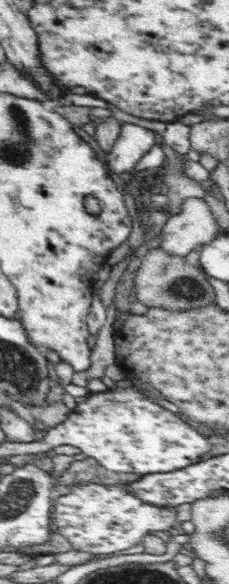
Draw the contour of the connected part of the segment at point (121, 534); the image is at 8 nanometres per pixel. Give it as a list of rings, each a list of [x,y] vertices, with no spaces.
[[[80,482],[69,489],[70,493],[52,501],[52,514],[60,534],[76,541],[72,543],[76,551],[88,551],[94,555],[116,553],[140,543],[145,535],[156,531],[168,533],[171,527],[176,527],[176,508],[146,504],[130,494],[126,485]]]

